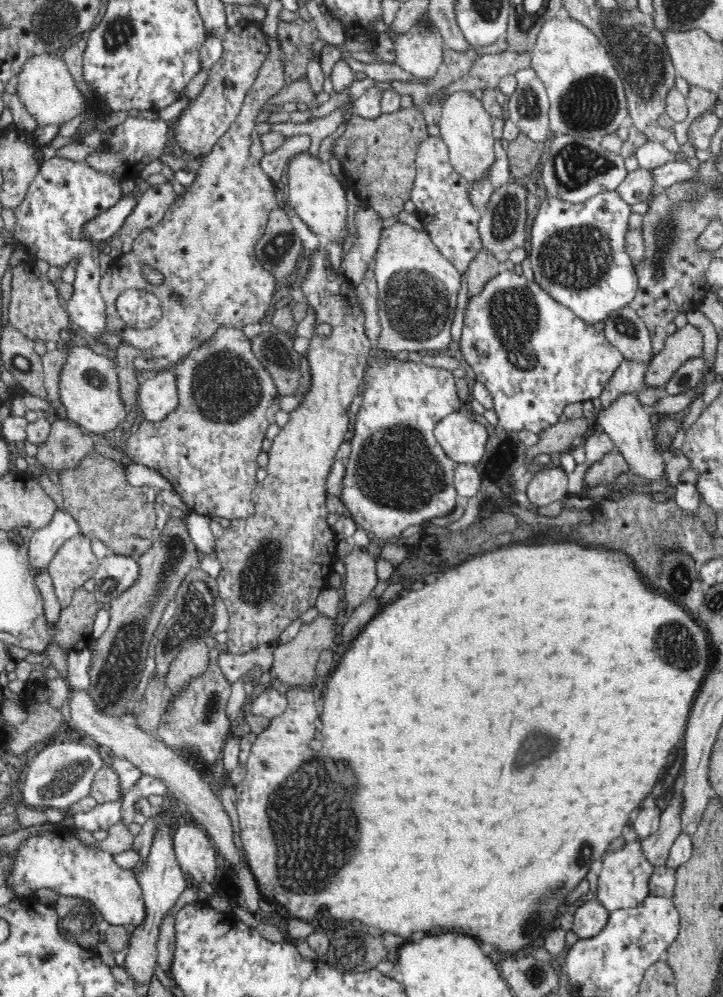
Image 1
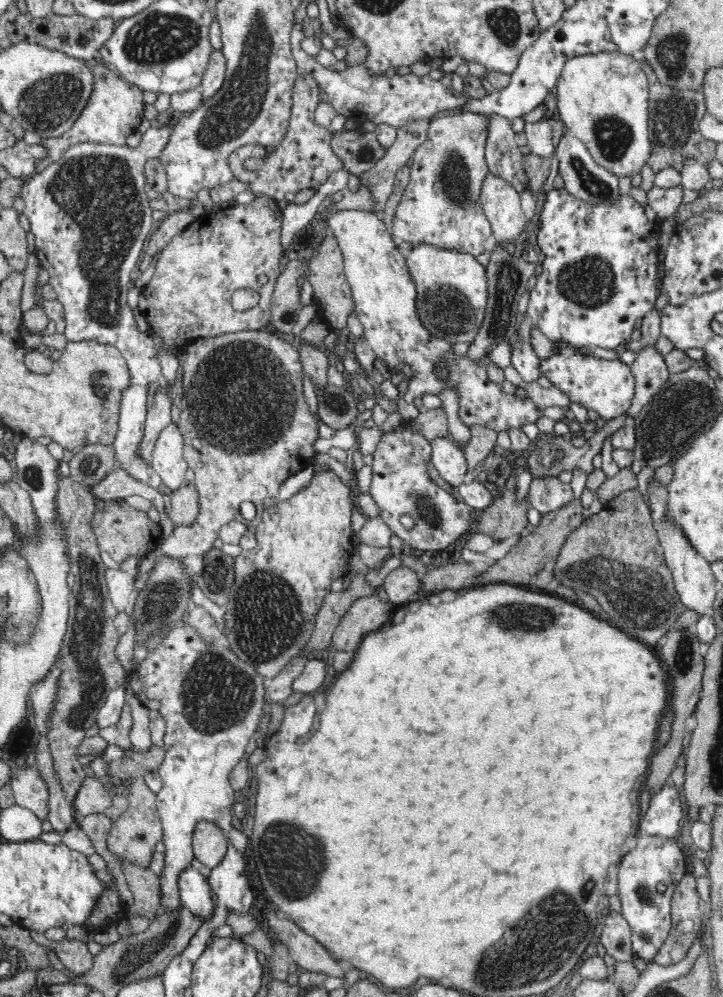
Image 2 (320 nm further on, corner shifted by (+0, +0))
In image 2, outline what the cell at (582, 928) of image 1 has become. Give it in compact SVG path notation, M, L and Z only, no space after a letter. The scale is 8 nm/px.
M609 910L602 928L600 942L616 961L631 961L631 928L621 912Z

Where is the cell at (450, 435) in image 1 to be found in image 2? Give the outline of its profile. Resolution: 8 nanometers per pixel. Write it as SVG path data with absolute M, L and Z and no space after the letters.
M439 435L431 443L431 466L438 470L440 481L449 489L460 487L467 475L465 455L450 435Z

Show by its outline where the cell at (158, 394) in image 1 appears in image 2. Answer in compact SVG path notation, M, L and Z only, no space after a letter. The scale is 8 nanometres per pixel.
M173 422L160 432L152 448L151 465L162 478L162 490L174 492L185 485L187 462L183 455L185 440L178 426Z

